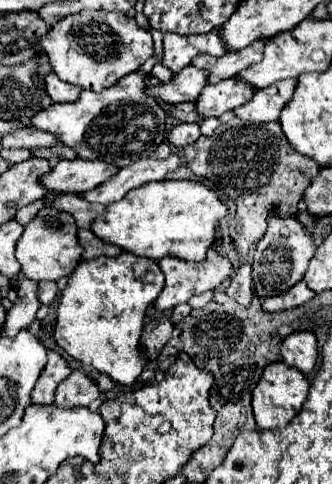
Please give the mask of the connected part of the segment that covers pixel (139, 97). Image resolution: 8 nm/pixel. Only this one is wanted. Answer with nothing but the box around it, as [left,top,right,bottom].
[31,72,167,168]

